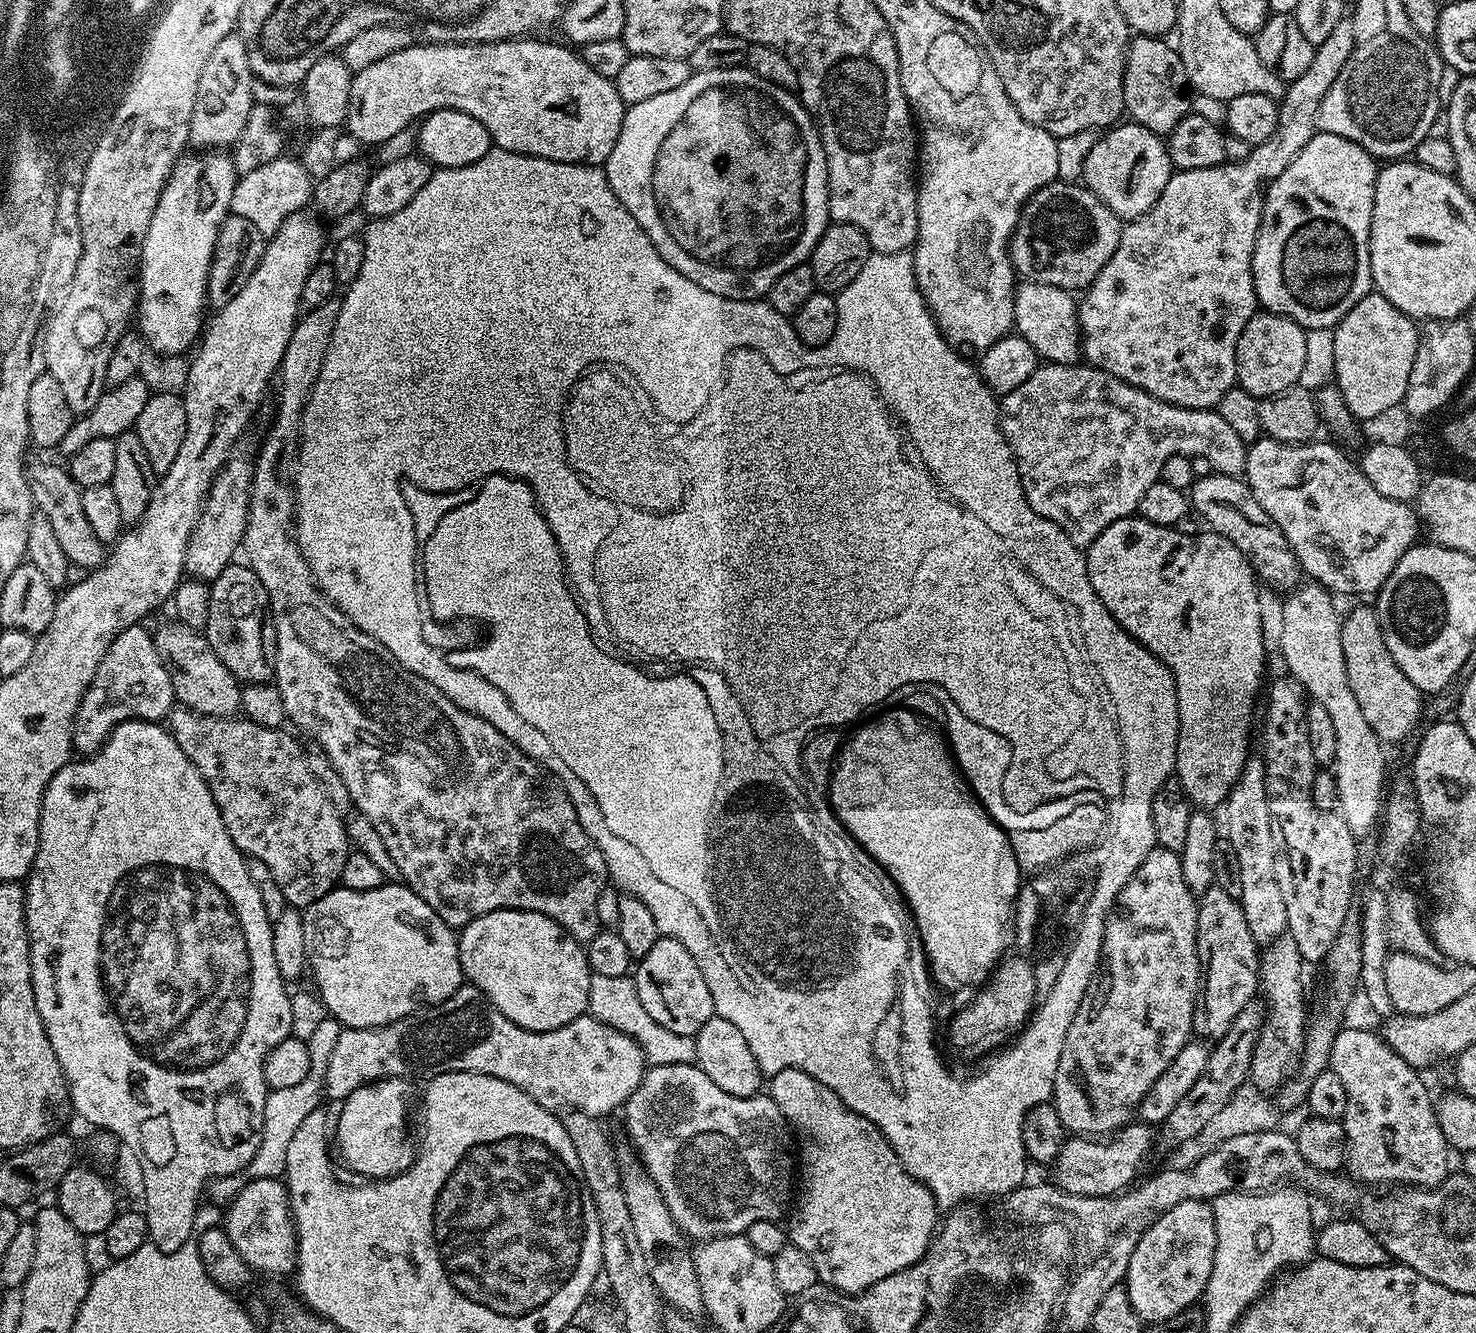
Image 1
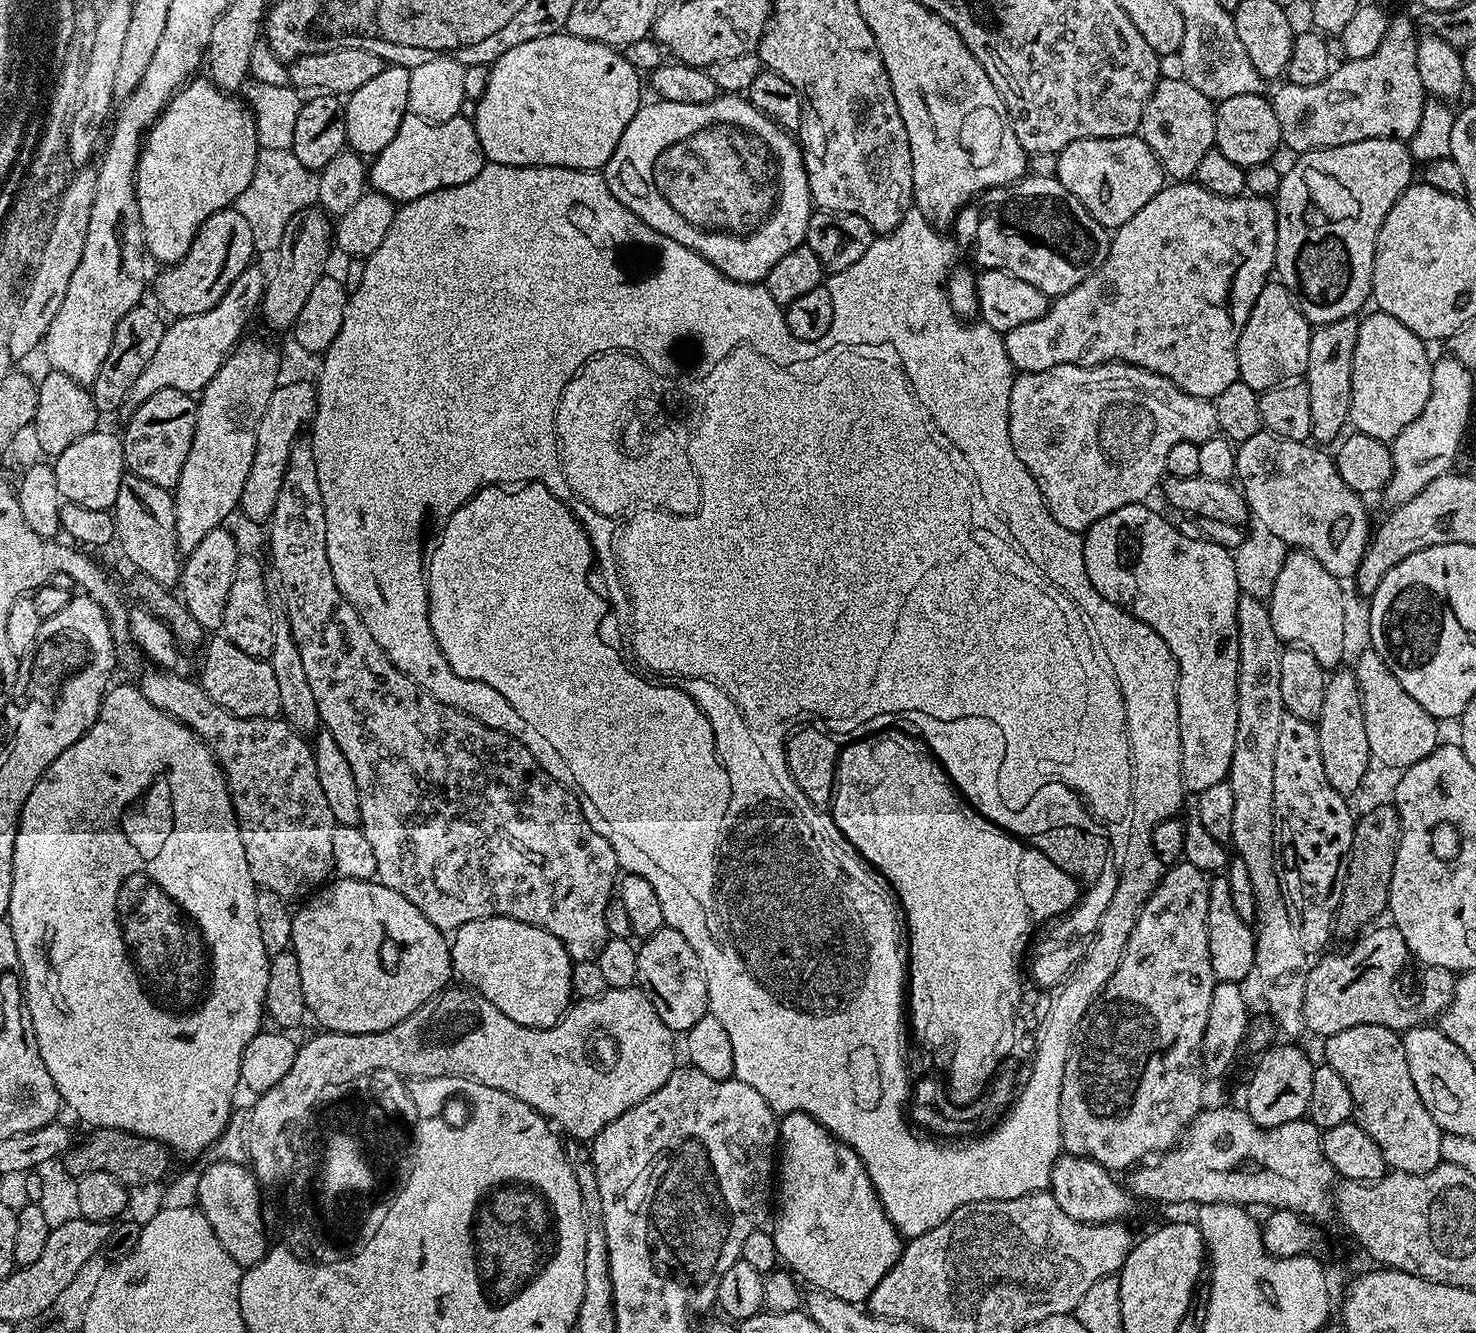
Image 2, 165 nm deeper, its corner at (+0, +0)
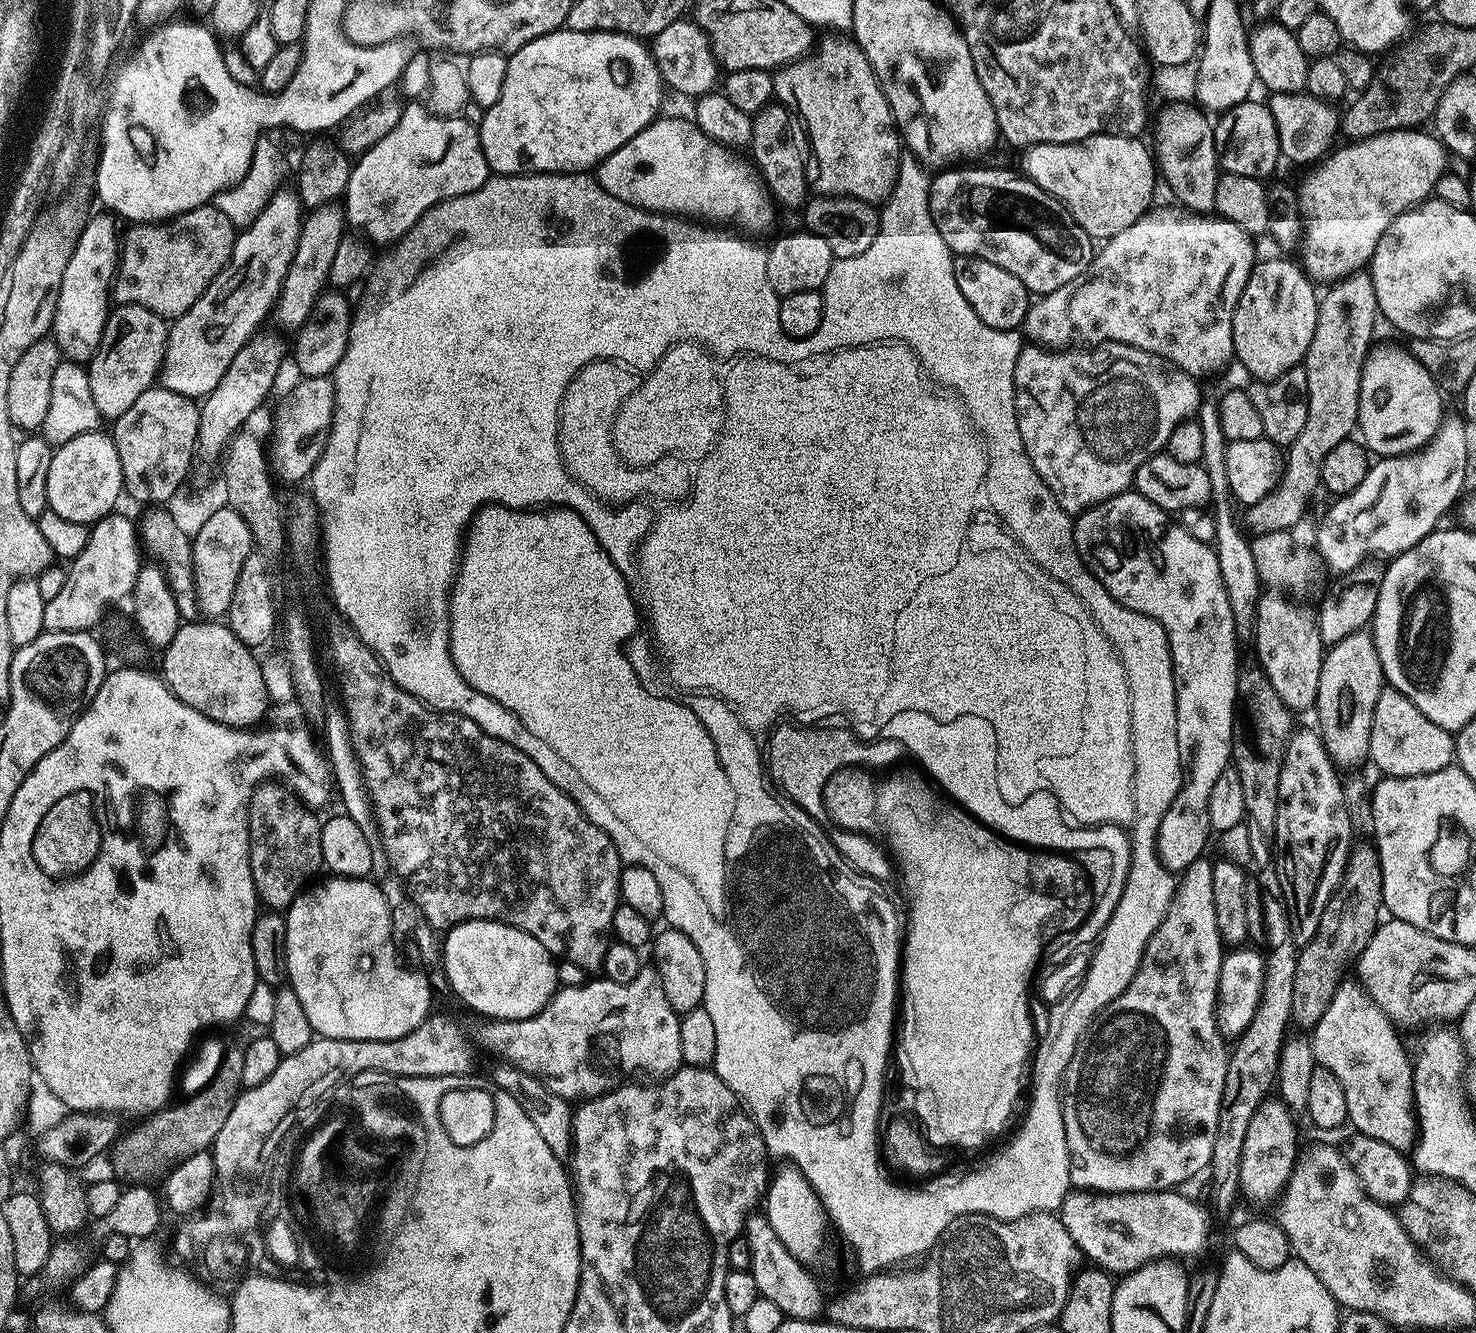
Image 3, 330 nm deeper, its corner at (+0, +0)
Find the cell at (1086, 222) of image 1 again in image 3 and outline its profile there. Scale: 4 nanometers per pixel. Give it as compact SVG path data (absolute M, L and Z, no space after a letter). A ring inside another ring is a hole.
M952 166L947 170L937 171L940 173L937 176L935 173L931 177L928 186L928 205L930 206L930 214L934 218L934 226L938 230L938 234L942 234L942 242L946 242L946 246L950 251L956 256L981 256L986 258L986 262L994 262L994 266L1002 266L1002 270L1010 270L1010 274L1014 274L1014 278L1018 278L1018 282L1025 284L1029 293L1032 294L1053 292L1058 290L1058 286L1066 286L1066 282L1076 282L1084 275L1094 255L1094 241L1092 237L1086 234L1086 230L1082 230L1082 226L1078 226L1078 222L1074 222L1074 218L1062 206L1062 202L1058 202L1050 194L1046 194L1046 190L1039 188L1034 181L1025 178L1019 171L1016 171L1017 173L1011 172L1008 168L956 167L960 166Z

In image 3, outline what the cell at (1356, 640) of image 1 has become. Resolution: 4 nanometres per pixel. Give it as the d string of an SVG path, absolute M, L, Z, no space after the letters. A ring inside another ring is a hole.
M1385 686L1378 694L1378 706L1374 706L1374 722L1370 726L1370 746L1367 759L1377 764L1384 776L1421 776L1434 774L1449 767L1456 758L1456 741L1453 733L1442 730L1430 722L1406 694L1397 688Z

